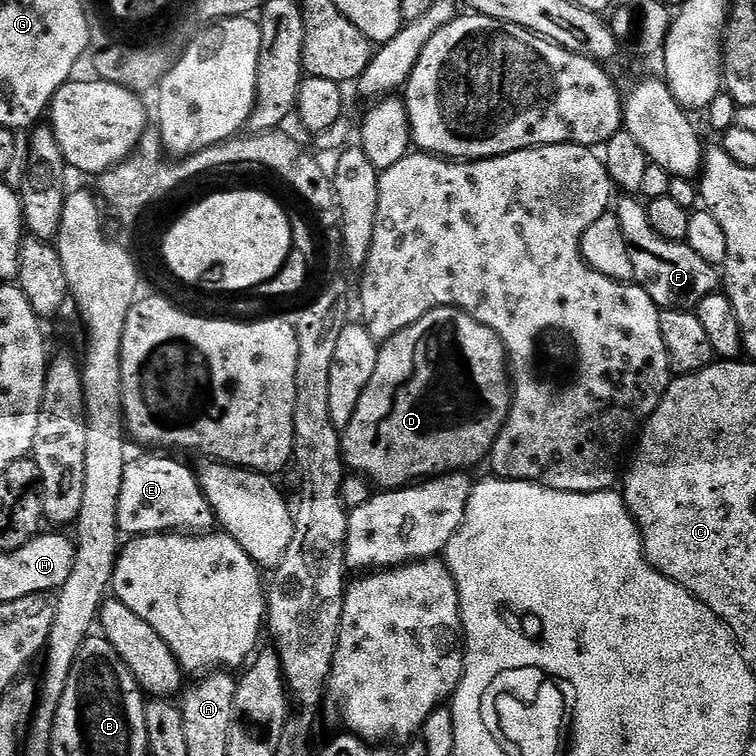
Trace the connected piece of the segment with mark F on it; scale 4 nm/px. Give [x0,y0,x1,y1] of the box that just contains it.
[614,198,722,312]

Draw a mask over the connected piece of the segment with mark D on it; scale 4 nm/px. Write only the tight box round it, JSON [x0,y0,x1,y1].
[340,308,512,489]

